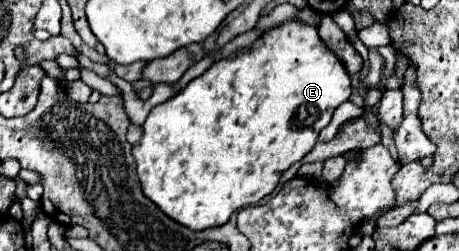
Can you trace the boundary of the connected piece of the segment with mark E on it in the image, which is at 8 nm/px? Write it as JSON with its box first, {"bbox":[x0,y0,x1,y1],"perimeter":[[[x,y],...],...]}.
{"bbox":[133,21,349,231],"perimeter":[[[297,21],[275,27],[237,57],[213,63],[181,93],[151,109],[141,125],[143,137],[133,147],[141,189],[167,217],[193,231],[225,225],[233,211],[259,203],[273,193],[283,171],[313,149],[319,131],[329,125],[333,111],[349,95],[349,73],[319,39],[317,27]]]}

